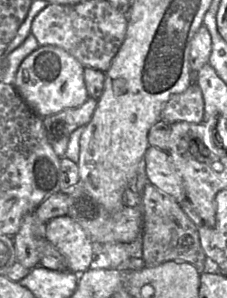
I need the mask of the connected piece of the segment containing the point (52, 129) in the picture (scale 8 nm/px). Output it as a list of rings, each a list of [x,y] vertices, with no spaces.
[[[89,97],[87,101],[76,108],[71,108],[43,118],[43,126],[48,142],[52,145],[63,137],[68,137],[79,127],[86,126],[91,121],[97,108],[98,100]]]

